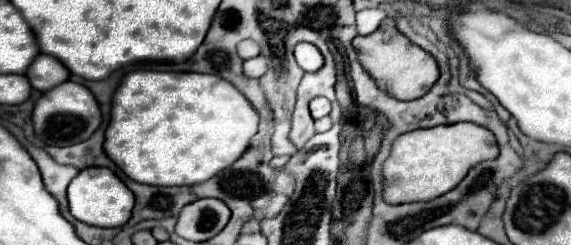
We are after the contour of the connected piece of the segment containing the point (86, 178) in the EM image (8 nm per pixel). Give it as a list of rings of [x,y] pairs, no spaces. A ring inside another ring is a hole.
[[[88,167],[82,169],[68,185],[68,205],[74,219],[96,227],[120,227],[130,219],[134,207],[134,193],[108,169],[108,167]]]

